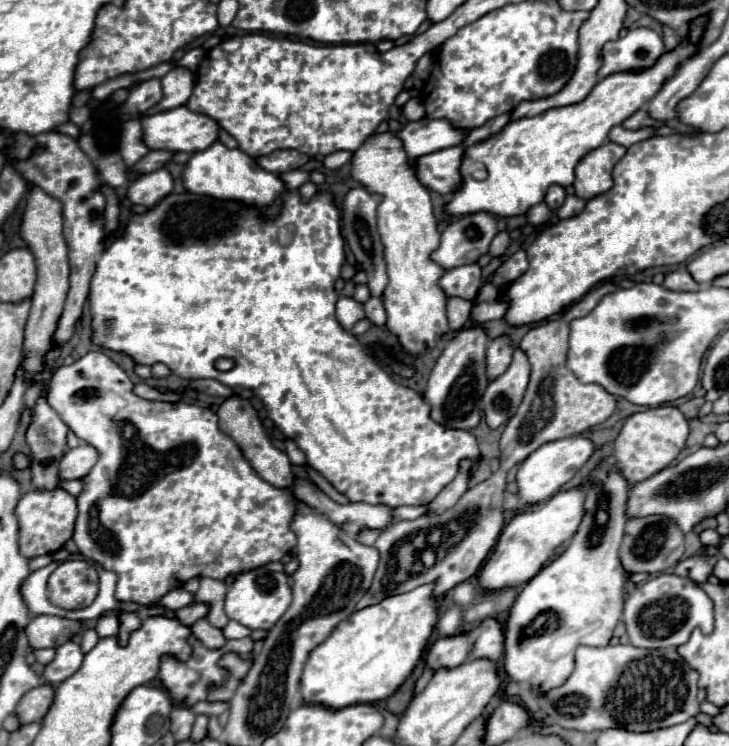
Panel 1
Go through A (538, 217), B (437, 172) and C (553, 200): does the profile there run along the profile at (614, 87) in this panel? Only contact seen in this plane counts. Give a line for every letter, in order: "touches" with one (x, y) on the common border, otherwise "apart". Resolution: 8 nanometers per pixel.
A: touches (533, 206)
B: touches (459, 172)
C: touches (549, 187)

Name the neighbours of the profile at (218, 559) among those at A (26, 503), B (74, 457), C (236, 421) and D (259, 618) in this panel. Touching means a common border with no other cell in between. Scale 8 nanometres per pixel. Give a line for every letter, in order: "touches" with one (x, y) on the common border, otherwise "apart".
A: touches (75, 519)
B: touches (95, 461)
C: touches (245, 457)
D: touches (249, 570)

